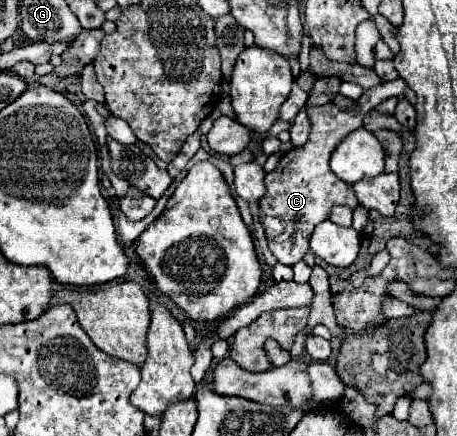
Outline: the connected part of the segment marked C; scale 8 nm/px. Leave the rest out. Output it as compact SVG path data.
M392 80L378 84L374 88L364 90L360 100L354 102L352 110L340 110L332 102L324 106L306 106L308 118L310 118L310 136L308 142L300 148L292 148L286 152L276 170L266 174L266 194L260 200L260 222L266 230L268 238L268 248L276 256L278 262L286 266L294 266L304 258L308 252L308 240L316 224L328 218L330 208L336 204L344 204L350 208L358 206L358 198L352 190L352 184L340 180L332 170L330 170L330 154L334 148L340 144L344 136L348 136L352 130L362 126L362 118L380 102L392 96L400 96L408 86L402 80Z

